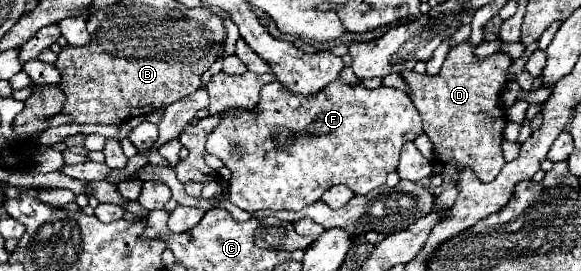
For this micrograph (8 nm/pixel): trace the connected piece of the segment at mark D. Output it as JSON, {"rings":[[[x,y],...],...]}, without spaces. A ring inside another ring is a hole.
{"rings":[[[461,43],[453,47],[439,71],[439,75],[419,75],[415,71],[403,71],[401,75],[413,89],[411,101],[419,115],[425,117],[423,129],[433,143],[435,161],[443,165],[441,177],[445,181],[459,179],[459,167],[471,167],[481,181],[493,181],[505,165],[501,153],[505,111],[499,105],[501,91],[507,83],[507,67],[511,59],[503,53],[479,59],[473,55],[473,45]],[[501,121],[501,125],[497,125]]]}

